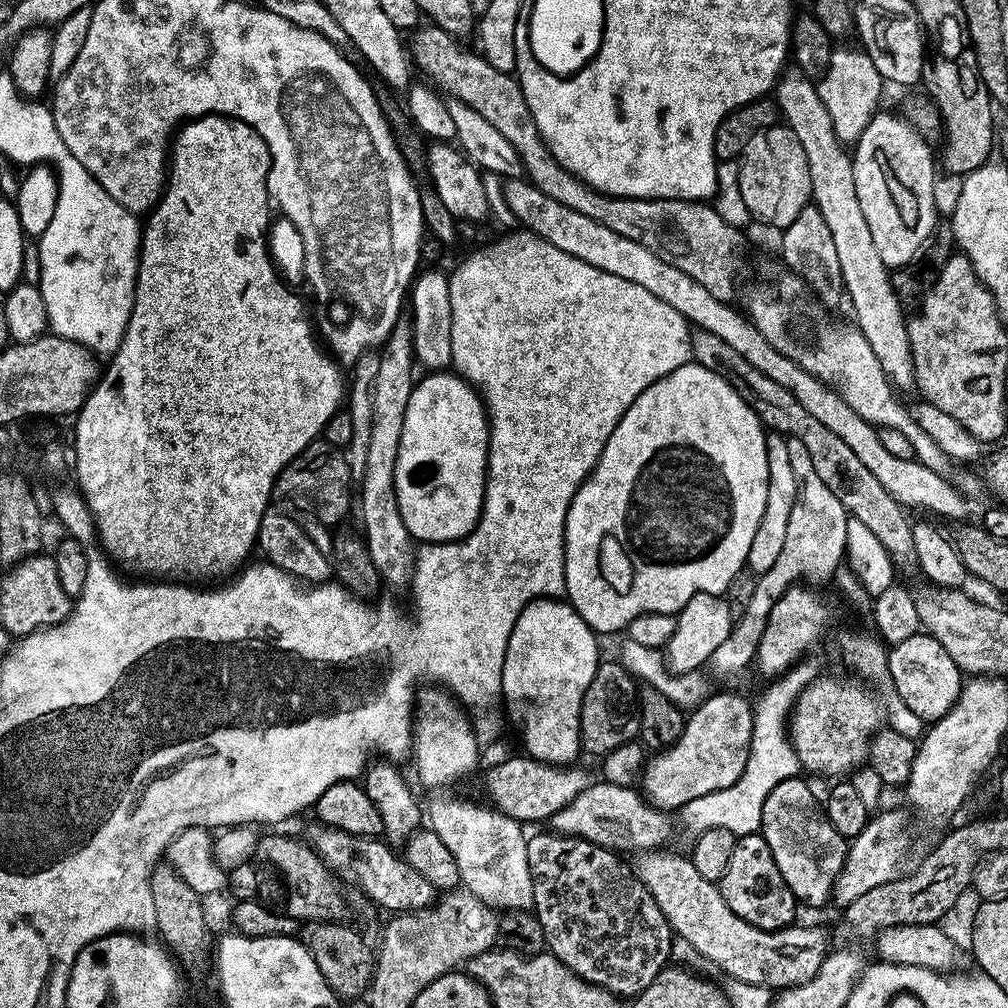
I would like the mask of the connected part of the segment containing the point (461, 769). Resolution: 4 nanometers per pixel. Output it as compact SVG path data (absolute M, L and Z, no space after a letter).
M429 687L429 692L424 691L419 695L418 703L414 708L414 761L416 760L416 772L420 775L420 780L428 788L448 788L455 780L464 780L476 767L480 764L480 747L481 741L478 739L473 721L470 719L469 713L447 691L441 690L439 687Z

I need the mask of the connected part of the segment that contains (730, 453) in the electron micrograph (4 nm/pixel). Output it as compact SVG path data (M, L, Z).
M695 362L684 368L676 367L674 374L650 386L650 390L643 392L630 406L618 422L610 442L606 442L606 450L598 466L578 490L566 518L566 600L591 626L593 632L601 637L608 636L611 632L623 633L635 620L646 614L676 616L695 596L724 596L727 593L727 588L739 578L740 571L743 573L748 567L750 546L754 546L758 526L762 526L762 517L766 514L770 498L770 462L773 459L768 453L767 435L769 433L758 414L736 393L734 386Z

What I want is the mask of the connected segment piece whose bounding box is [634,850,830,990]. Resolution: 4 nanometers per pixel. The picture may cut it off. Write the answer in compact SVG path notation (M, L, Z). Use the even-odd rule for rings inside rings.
M666 850L646 851L639 857L640 861L634 864L635 875L639 876L644 884L644 891L649 892L658 902L662 914L668 920L673 933L680 936L704 959L709 960L716 968L721 968L728 975L729 981L737 980L743 984L749 984L755 988L769 990L783 990L798 987L800 984L809 983L819 971L822 970L823 962L830 953L828 947L827 931L823 927L801 928L793 926L784 928L780 932L767 932L750 926L730 906L726 906L726 898L720 893L715 883L705 880L698 870L692 865L691 859L685 855L670 856Z

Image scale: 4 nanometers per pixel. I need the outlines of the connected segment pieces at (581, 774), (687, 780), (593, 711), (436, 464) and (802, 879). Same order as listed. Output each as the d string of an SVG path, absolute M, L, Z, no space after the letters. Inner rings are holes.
M528 756L512 758L492 769L486 780L488 796L493 807L521 824L548 822L562 809L572 804L578 796L589 789L592 778L580 766L560 767L544 764Z
M732 692L709 695L691 713L680 741L673 748L655 753L645 763L642 777L644 800L660 812L675 814L698 798L735 788L746 774L746 766L753 763L756 736L756 713L751 699L748 701Z
M601 663L594 674L594 682L590 682L590 690L586 690L586 698L582 702L580 715L580 743L583 751L603 758L608 756L619 746L633 743L640 734L640 714L638 711L638 684L633 676L620 664Z
M440 370L428 374L412 389L410 410L406 410L406 426L402 430L402 450L398 450L396 493L402 522L406 524L406 530L410 530L413 541L421 545L453 544L465 540L480 525L480 515L484 513L484 495L488 489L491 433L488 409L479 391L463 376Z
M804 778L782 782L773 790L770 798L766 798L766 806L762 806L760 832L766 846L770 846L770 854L774 854L774 862L778 862L778 870L782 870L782 878L786 878L786 886L790 886L797 901L810 907L825 907L829 903L827 900L833 899L836 883L844 869L844 863L848 861L850 844L842 834L838 834L838 830L834 830L827 815L821 809L820 812L816 809L816 796L808 789Z

